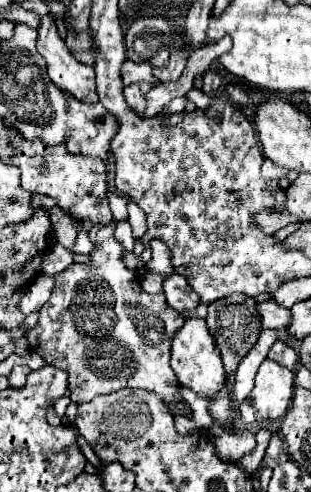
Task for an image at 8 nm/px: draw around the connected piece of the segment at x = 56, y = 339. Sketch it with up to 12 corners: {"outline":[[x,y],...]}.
{"outline":[[109,226],[55,276],[27,342],[81,404],[121,388],[191,416],[169,364],[185,316]]}

